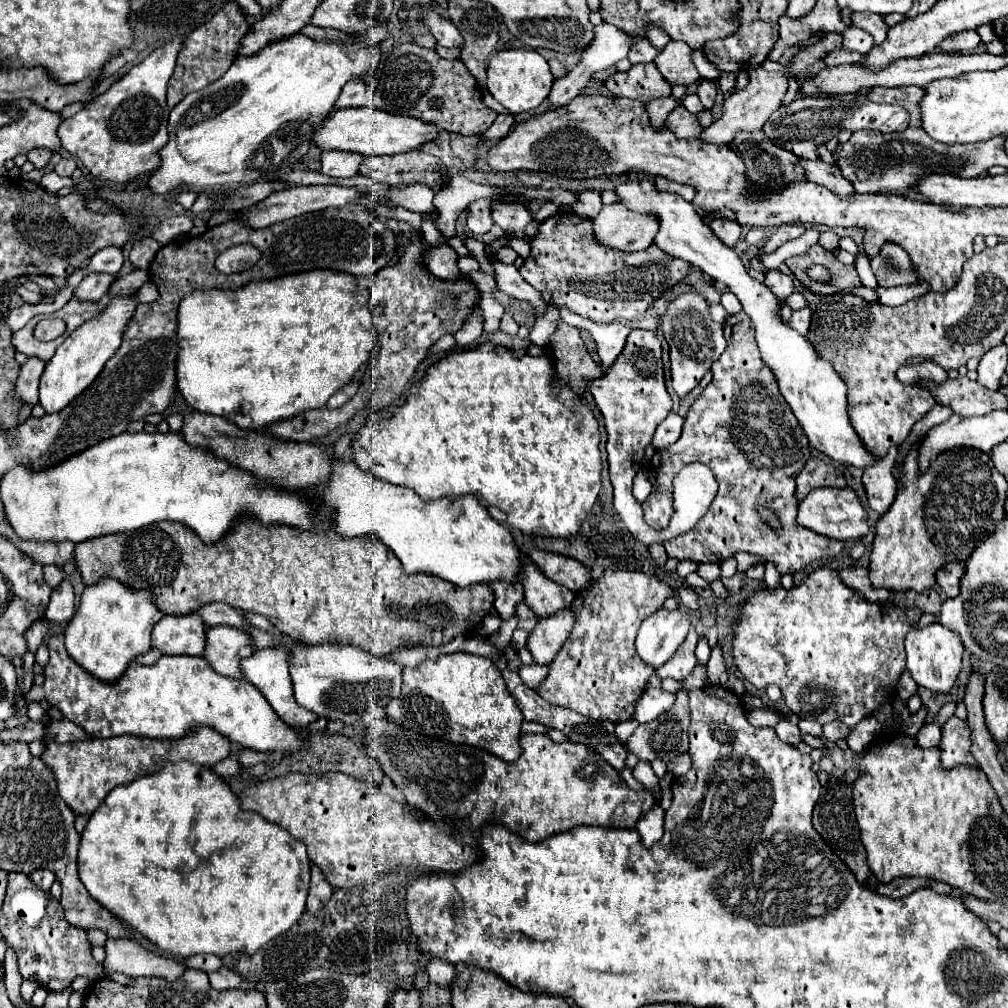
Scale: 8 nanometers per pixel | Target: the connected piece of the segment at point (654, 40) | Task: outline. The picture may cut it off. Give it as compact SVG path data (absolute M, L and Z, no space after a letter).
M651 26L651 28L647 28L647 34L645 34L645 38L657 48L657 50L663 50L665 48L665 44L671 40L661 28L655 28L655 26Z

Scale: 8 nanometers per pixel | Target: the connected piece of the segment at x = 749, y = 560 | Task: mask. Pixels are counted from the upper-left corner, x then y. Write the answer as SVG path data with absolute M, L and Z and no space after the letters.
M747 552L735 554L735 560L737 560L737 564L739 564L739 572L747 572L747 570L749 570L751 566L755 566L755 564L765 564L763 558L759 558L759 556L755 556L755 554L747 554Z

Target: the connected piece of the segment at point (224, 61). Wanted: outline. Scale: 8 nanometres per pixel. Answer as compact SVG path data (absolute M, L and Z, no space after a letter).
M229 2L207 24L203 24L195 32L191 32L185 38L183 48L179 50L177 66L175 66L175 72L173 72L171 80L169 80L169 92L167 92L169 108L175 108L187 94L205 88L207 84L215 82L217 78L221 78L225 74L225 70L235 60L239 42L241 42L241 38L245 36L247 30L249 30L249 26L247 26L247 22L245 22L245 18L241 14L241 8L235 2Z

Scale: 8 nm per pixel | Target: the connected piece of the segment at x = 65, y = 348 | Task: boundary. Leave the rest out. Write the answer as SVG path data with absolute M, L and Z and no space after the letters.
M131 296L117 298L111 304L107 304L101 316L91 318L89 322L79 326L75 332L71 332L71 336L59 346L55 356L49 360L49 366L45 366L45 372L41 376L39 404L43 406L45 412L61 412L73 398L77 398L99 376L105 362L117 352L123 330L131 320L135 308L137 308L137 302Z

